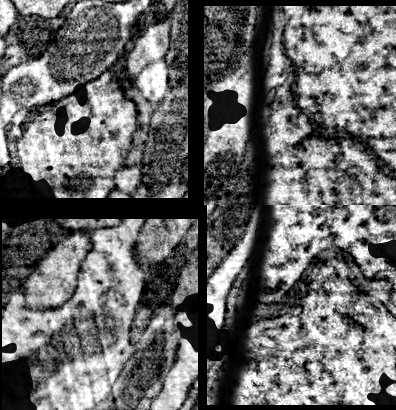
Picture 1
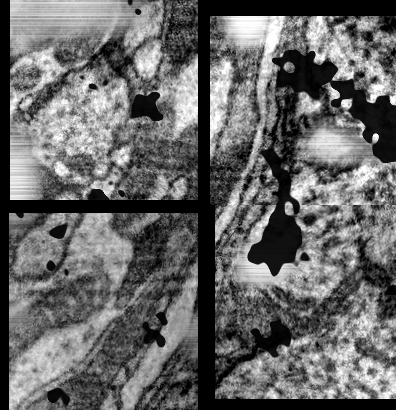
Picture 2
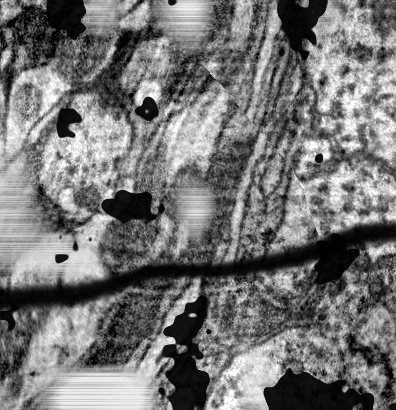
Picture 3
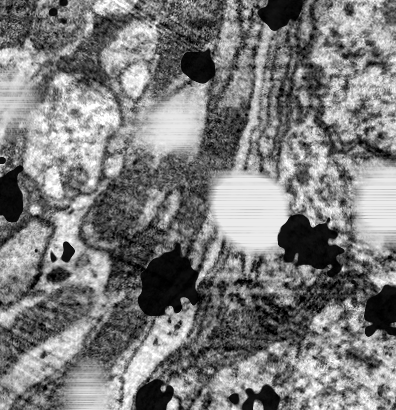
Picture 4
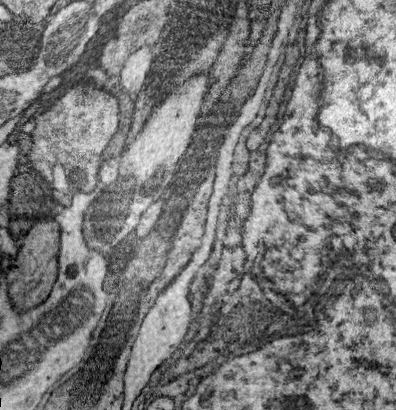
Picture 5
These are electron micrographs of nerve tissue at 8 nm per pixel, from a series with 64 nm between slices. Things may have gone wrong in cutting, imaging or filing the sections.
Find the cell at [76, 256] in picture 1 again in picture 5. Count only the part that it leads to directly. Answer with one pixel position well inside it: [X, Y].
[32, 280]

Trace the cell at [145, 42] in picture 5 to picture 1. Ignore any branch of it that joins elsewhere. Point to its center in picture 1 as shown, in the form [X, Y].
[152, 47]

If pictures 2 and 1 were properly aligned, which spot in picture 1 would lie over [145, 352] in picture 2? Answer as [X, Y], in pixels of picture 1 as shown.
[168, 377]

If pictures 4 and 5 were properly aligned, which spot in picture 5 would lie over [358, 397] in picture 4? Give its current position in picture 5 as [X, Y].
[375, 403]

